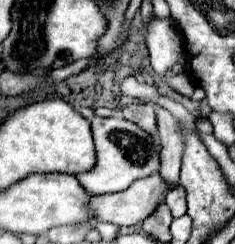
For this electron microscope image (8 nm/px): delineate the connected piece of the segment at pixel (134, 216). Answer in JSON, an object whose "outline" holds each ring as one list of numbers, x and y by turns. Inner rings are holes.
{"outline":[[160,174,136,180,128,190,116,194,102,194,90,198,90,208,100,222,110,222,116,226,134,226,144,222,156,204,164,200,168,186]]}

